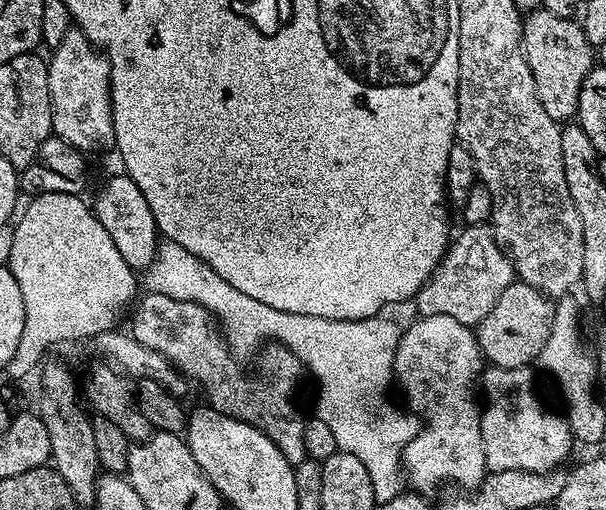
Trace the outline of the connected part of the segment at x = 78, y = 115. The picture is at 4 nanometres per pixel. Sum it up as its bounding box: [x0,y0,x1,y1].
[48,30,115,154]

